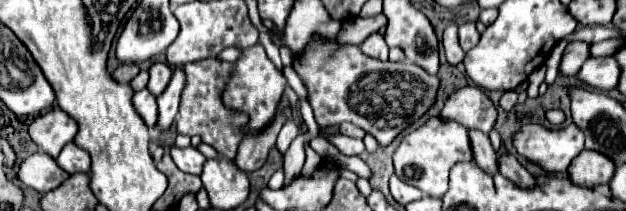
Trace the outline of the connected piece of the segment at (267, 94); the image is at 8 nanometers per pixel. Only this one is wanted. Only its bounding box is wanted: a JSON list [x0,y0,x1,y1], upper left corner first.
[224,44,288,132]

